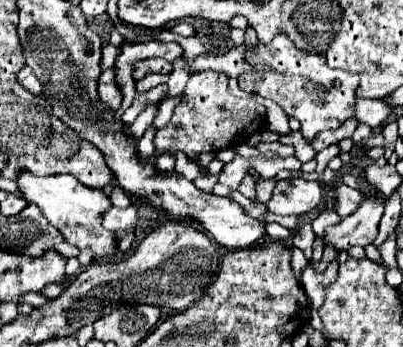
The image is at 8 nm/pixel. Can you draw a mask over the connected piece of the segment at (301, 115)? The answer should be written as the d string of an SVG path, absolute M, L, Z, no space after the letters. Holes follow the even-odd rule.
M274 36L274 40L270 44L256 44L254 48L252 46L246 46L246 54L244 54L244 60L248 64L254 66L254 72L246 72L246 74L240 74L238 76L238 84L244 92L250 92L250 94L260 94L264 98L270 98L274 100L276 104L282 106L282 110L288 114L288 116L294 116L298 122L300 122L300 134L304 136L304 140L312 142L314 136L322 130L334 130L338 128L344 120L352 118L354 116L354 100L356 100L356 88L358 88L358 76L354 74L348 74L344 70L332 70L328 68L324 56L320 54L310 54L310 52L304 52L300 48L296 48L296 44L288 38L288 36ZM312 82L312 84L318 84L322 86L324 94L322 94L322 100L324 104L318 104L312 94L308 94L304 90L304 86Z

